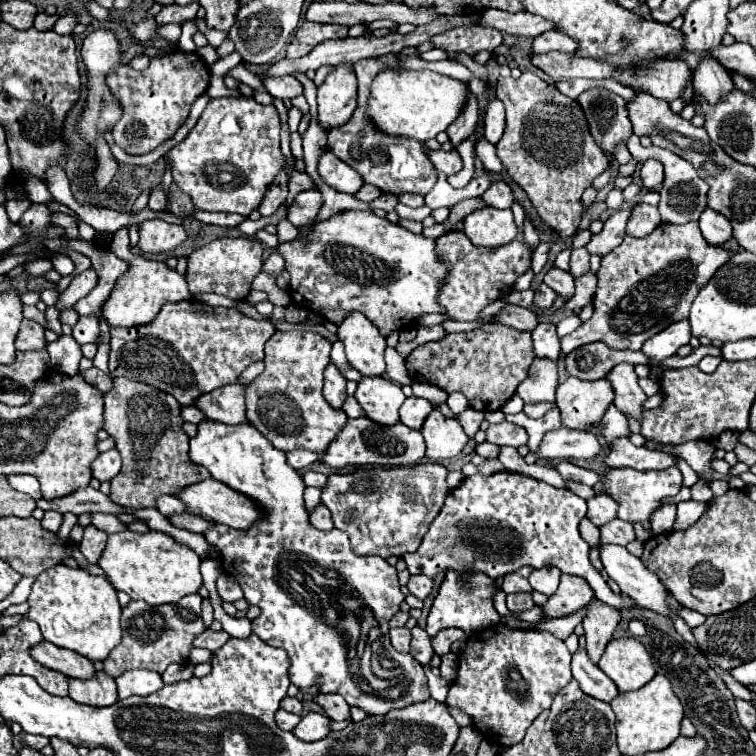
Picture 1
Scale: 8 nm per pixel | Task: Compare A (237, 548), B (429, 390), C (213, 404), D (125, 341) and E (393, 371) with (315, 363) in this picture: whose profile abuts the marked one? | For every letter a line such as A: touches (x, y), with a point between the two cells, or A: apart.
A: touches (266, 438)
B: apart
C: touches (244, 404)
D: touches (264, 345)
E: apart

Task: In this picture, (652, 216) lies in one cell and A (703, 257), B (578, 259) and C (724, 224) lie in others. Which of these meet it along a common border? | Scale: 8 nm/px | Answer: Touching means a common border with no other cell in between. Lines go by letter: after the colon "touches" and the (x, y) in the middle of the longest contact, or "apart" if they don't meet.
A: touches (642, 237)
B: apart
C: apart

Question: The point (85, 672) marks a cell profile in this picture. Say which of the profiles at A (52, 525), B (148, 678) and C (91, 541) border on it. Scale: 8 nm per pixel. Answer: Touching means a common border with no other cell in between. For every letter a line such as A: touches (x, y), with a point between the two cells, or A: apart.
A: apart
B: apart
C: apart

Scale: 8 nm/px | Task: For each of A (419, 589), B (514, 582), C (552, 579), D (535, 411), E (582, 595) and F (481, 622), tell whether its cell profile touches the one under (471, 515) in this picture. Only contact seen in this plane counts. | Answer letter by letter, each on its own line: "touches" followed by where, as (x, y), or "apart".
A: touches (423, 574)
B: touches (518, 568)
C: touches (549, 565)
D: apart
E: touches (583, 579)
F: touches (471, 568)

